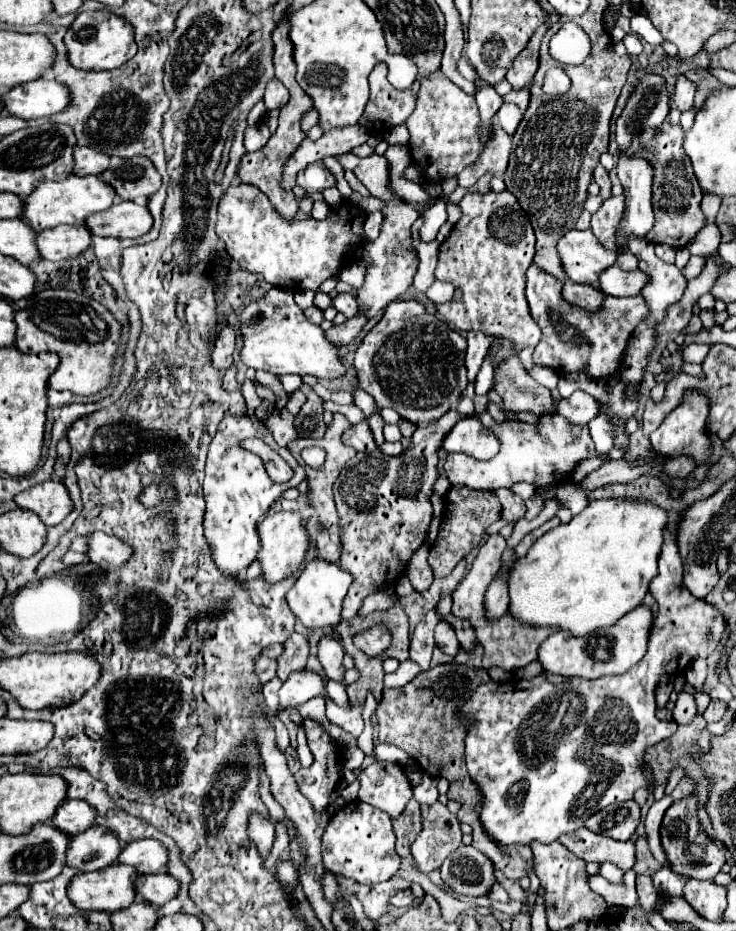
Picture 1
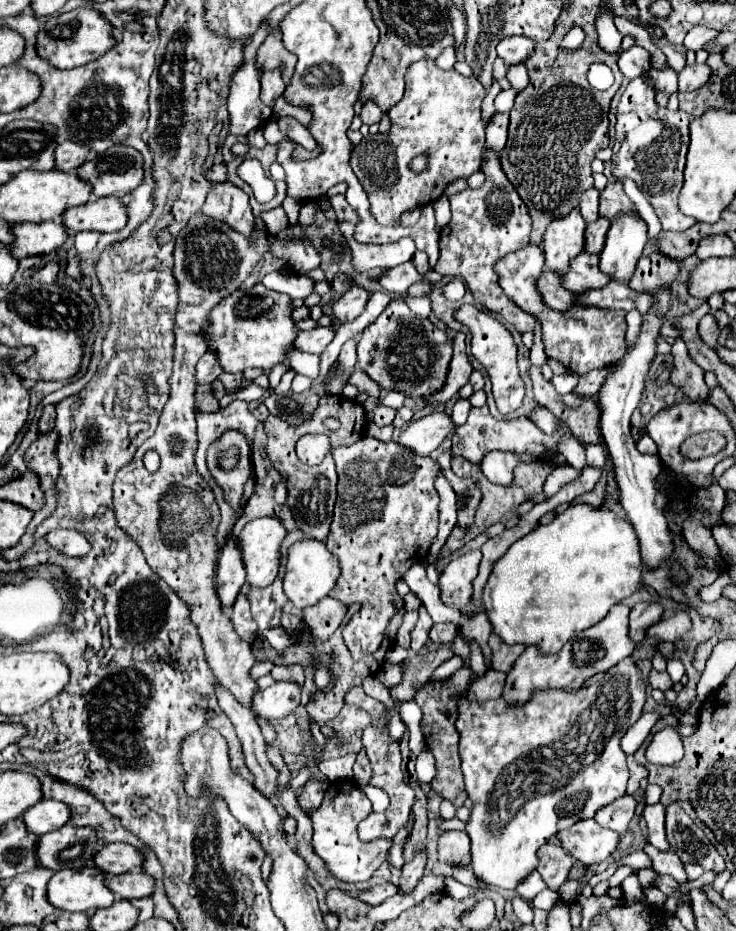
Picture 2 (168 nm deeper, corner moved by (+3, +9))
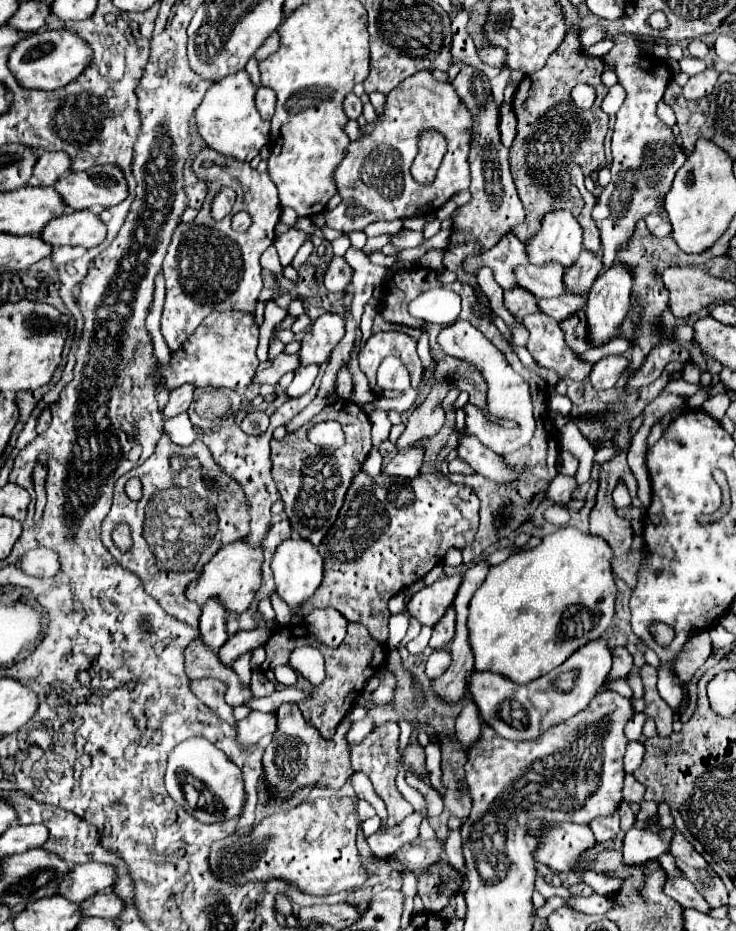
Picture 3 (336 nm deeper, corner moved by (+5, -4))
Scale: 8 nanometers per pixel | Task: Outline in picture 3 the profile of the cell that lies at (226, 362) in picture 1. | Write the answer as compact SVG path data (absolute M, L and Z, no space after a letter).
M183 385L181 389L175 389L171 395L169 395L169 401L165 405L165 409L161 411L165 419L171 419L179 413L185 413L189 409L189 403L193 399L193 391L195 387L193 385Z

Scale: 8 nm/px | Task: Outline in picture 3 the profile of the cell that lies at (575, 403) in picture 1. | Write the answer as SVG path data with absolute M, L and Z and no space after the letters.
M609 355L597 361L591 369L591 385L595 389L611 389L615 387L617 379L623 375L623 371L629 367L627 355Z

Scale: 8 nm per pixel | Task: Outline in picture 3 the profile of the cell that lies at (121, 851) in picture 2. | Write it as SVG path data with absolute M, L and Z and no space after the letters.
M85 863L85 865L75 865L65 875L61 885L57 887L57 893L67 901L81 903L85 901L85 897L91 897L101 889L113 887L113 883L115 883L115 871L109 869L109 865Z

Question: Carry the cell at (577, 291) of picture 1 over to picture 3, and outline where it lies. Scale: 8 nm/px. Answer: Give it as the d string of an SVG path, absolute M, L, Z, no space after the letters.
M513 287L513 289L505 289L505 295L503 295L503 303L507 307L507 311L517 317L517 319L523 319L527 313L535 313L539 311L537 307L537 299L521 289L521 287Z

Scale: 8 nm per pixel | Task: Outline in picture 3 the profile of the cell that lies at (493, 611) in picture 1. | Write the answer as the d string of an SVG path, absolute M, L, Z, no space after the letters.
M446 650L434 651L428 658L425 672L430 679L440 677L451 663L451 654Z

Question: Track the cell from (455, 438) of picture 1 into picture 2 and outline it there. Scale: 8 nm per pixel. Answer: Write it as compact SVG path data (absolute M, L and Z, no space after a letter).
M437 412L423 416L415 420L411 426L407 426L397 442L419 456L429 456L453 432L455 432L453 418L447 412Z

